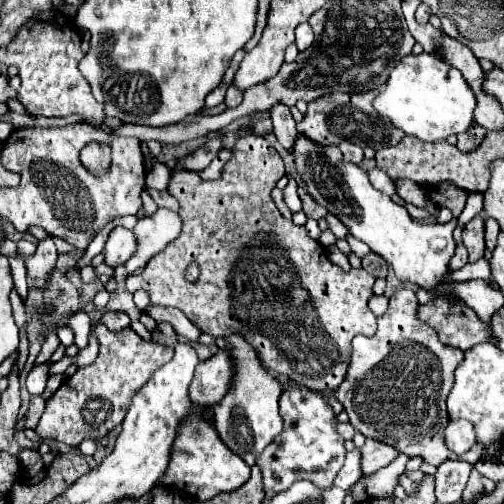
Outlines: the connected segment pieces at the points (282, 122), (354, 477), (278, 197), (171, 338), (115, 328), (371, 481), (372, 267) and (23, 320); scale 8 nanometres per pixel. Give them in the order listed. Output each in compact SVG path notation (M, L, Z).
M276 104L276 108L270 108L270 118L272 118L272 124L274 124L274 134L278 138L278 142L290 150L294 140L296 140L296 122L290 114L290 108L286 104Z
M352 450L346 454L346 462L344 466L340 468L334 484L342 490L348 490L350 486L354 486L358 480L362 478L362 472L360 472L360 450Z
M274 188L272 190L272 200L274 200L274 204L276 204L276 208L280 210L280 214L284 216L284 218L292 218L292 212L288 210L288 206L284 204L284 198L282 198L282 190L278 190L278 188Z
M156 322L156 328L150 330L150 334L152 334L152 340L162 346L174 348L178 344L178 340L176 340L178 336L176 336L172 324L168 324L168 322Z
M108 310L108 312L102 316L102 322L106 324L108 330L112 330L112 332L120 332L120 330L124 330L124 328L128 326L128 314Z
M400 454L392 464L388 464L386 468L378 470L374 476L368 476L366 480L366 492L372 498L390 498L394 492L394 486L398 484L398 476L404 474L406 462L410 458Z
M370 254L370 256L366 256L366 258L362 258L362 266L364 266L364 270L368 270L368 272L372 272L374 276L382 276L382 278L386 278L386 260L384 258L380 258L378 254Z
M14 288L14 290L12 290L12 294L10 294L10 302L12 302L12 310L14 310L14 320L16 320L16 326L18 326L20 330L28 328L28 318L26 318L26 308L24 308L24 304L22 304L22 298L18 296L16 288Z

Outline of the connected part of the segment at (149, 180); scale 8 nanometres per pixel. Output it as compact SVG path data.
M156 162L153 169L146 175L145 185L146 187L164 191L167 189L170 175L171 170L166 165Z

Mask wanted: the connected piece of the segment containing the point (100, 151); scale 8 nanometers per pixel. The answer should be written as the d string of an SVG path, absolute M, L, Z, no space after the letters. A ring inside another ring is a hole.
M91 142L80 152L82 164L96 176L102 176L110 166L111 152L108 143Z

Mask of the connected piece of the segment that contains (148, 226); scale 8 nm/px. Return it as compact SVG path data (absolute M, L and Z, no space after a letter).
M158 208L152 216L142 218L136 224L134 232L136 232L136 238L138 238L138 250L124 264L128 276L134 270L138 270L140 266L144 266L154 254L164 250L168 246L168 242L172 242L176 236L180 236L182 218L180 218L180 214L176 214L172 210Z

